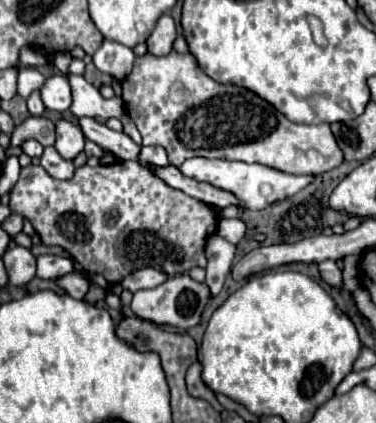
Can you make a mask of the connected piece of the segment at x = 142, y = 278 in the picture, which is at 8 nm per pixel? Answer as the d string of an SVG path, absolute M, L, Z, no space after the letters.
M143 268L143 270L131 272L129 276L125 276L121 280L121 286L123 286L123 290L129 290L135 294L137 290L143 290L143 288L155 288L165 280L167 280L167 274L163 274L155 268Z

